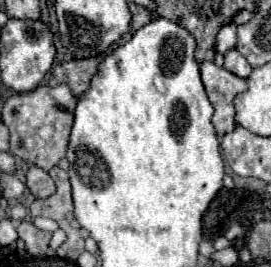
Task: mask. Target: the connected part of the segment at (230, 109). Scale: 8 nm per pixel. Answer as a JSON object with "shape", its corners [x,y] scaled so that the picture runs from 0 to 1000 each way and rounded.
{"shape":[[[786,228],[742,236],[742,303],[779,393],[793,401],[786,468],[801,498],[830,506],[860,491],[860,476],[875,476],[860,371],[875,348],[897,348],[911,333],[911,303],[830,266],[823,251],[801,251]]]}

